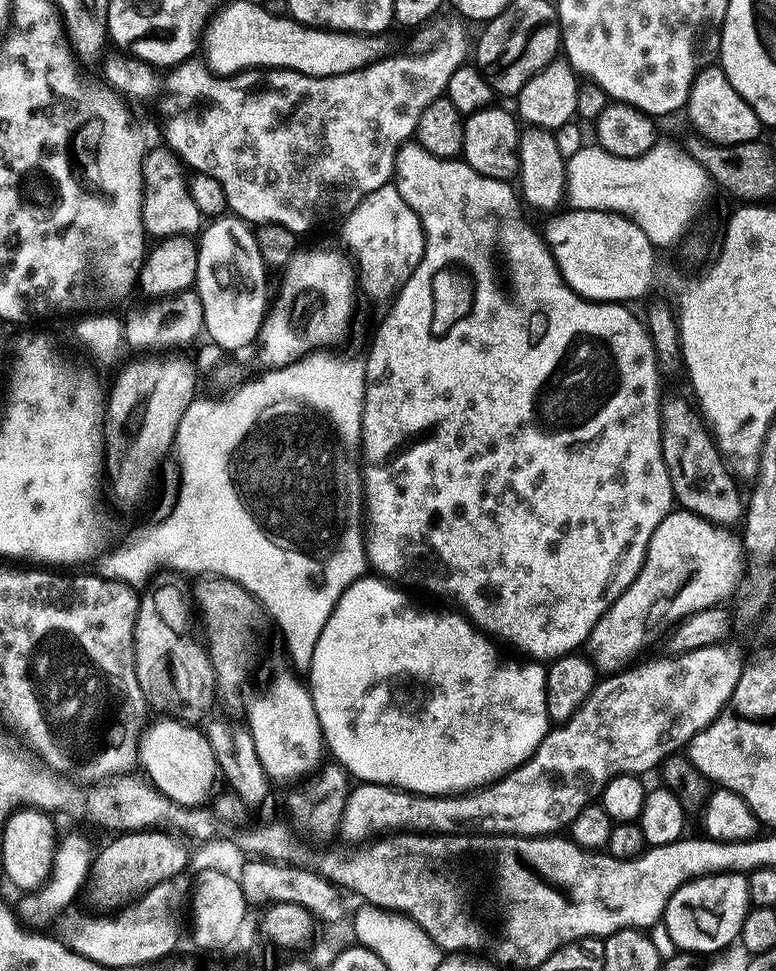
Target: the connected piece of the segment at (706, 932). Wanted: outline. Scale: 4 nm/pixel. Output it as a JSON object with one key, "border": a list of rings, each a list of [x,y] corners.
{"border":[[[717,872],[715,876],[699,876],[683,884],[670,898],[662,917],[662,928],[684,954],[712,952],[719,954],[730,944],[737,943],[742,922],[746,918],[748,877],[739,872]]]}

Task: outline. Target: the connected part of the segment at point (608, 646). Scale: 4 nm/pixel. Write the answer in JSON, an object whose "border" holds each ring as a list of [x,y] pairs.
{"border":[[[673,510],[666,514],[666,518],[662,518],[658,530],[654,530],[650,538],[640,573],[610,605],[608,612],[602,614],[602,618],[598,620],[586,641],[586,655],[601,673],[615,674],[621,671],[629,663],[627,660],[646,647],[655,636],[663,637],[669,629],[685,620],[687,616],[712,610],[715,604],[722,603],[735,588],[737,591],[742,580],[742,540],[739,535],[734,536],[730,532],[733,531],[711,524],[709,520],[693,512]]]}

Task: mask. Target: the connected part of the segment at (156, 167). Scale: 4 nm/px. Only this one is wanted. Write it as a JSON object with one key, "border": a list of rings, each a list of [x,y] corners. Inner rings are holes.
{"border":[[[149,147],[144,153],[142,162],[144,197],[140,217],[144,223],[144,231],[152,238],[195,233],[201,227],[202,213],[194,202],[194,198],[190,198],[185,167],[182,165],[180,157],[171,148],[159,147]]]}

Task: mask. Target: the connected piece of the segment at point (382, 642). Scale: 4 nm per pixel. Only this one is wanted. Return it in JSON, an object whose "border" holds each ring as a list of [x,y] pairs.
{"border":[[[365,574],[352,583],[347,590],[340,595],[338,602],[334,606],[334,610],[330,614],[330,618],[326,622],[326,626],[322,630],[322,634],[318,634],[318,642],[314,646],[314,658],[312,659],[312,667],[310,669],[310,691],[312,693],[312,701],[314,702],[314,710],[318,714],[318,722],[320,723],[320,731],[324,733],[324,742],[327,749],[332,750],[336,756],[341,768],[345,772],[351,774],[357,781],[366,784],[390,784],[394,788],[404,788],[407,792],[420,792],[424,796],[450,796],[457,792],[471,792],[473,788],[482,788],[485,784],[490,784],[494,780],[500,779],[508,772],[513,772],[520,764],[525,764],[529,758],[536,753],[536,747],[544,740],[544,735],[550,731],[550,721],[548,719],[548,711],[546,710],[546,678],[548,677],[545,665],[540,662],[524,662],[528,664],[519,664],[516,660],[507,660],[506,657],[500,656],[500,652],[495,648],[497,645],[485,633],[481,632],[467,616],[456,612],[423,612],[420,608],[412,605],[412,600],[407,596],[395,583],[389,582],[376,574]]]}

